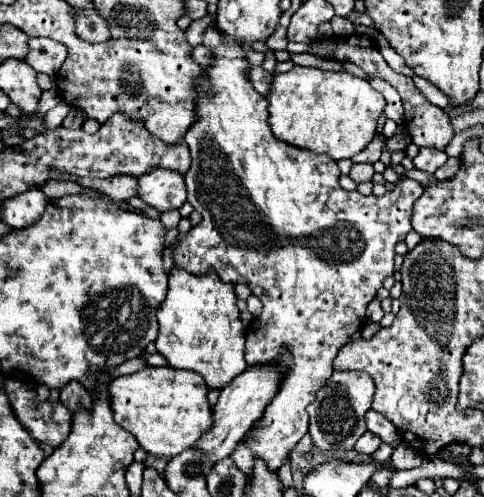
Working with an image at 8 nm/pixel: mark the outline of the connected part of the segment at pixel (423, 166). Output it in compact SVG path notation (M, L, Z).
M423 147L423 149L419 151L419 155L413 159L413 165L415 165L415 169L421 169L421 171L433 175L441 165L445 165L447 159L449 159L449 157L447 157L445 151Z

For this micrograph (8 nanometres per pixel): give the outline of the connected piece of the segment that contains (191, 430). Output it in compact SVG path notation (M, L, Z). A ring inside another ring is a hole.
M145 367L131 375L115 377L109 383L109 401L113 407L113 419L135 435L139 445L155 457L175 457L181 451L195 445L195 441L211 427L211 407L207 403L207 385L195 371L179 371L173 367Z

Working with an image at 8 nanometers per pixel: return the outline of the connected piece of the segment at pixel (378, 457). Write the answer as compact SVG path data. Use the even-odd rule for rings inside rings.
M383 443L383 445L373 453L373 461L379 463L379 465L383 465L383 467L393 467L393 465L391 465L391 453L393 453L393 449Z

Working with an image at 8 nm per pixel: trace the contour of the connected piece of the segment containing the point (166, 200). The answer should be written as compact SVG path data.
M153 169L137 181L137 197L159 213L179 209L185 203L185 179L177 171Z

